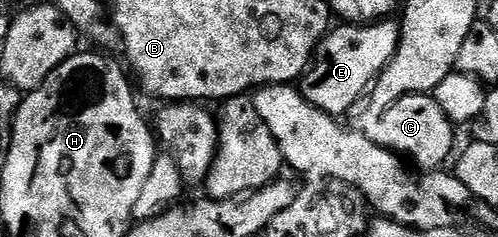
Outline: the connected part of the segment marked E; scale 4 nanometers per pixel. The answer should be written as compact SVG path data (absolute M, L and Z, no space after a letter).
M378 20L368 24L341 24L341 27L330 29L329 33L321 39L317 52L299 82L301 95L323 114L341 116L345 114L363 95L372 87L385 65L395 56L397 45L401 43L401 27L393 20Z

